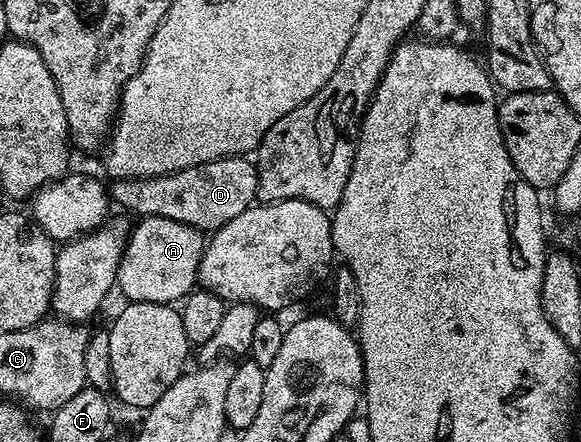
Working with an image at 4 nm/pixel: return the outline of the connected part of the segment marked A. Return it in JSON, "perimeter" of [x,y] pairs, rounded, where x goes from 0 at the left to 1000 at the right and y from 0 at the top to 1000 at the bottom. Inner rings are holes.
{"perimeter":[[[243,491],[232,514],[225,514],[224,527],[213,550],[213,577],[207,590],[207,604],[200,618],[200,647],[215,665],[220,683],[281,683],[303,688],[318,672],[320,656],[310,647],[329,649],[339,636],[344,618],[344,590],[351,577],[355,538],[343,520],[320,507],[306,507],[306,498],[286,498],[284,493]]]}

